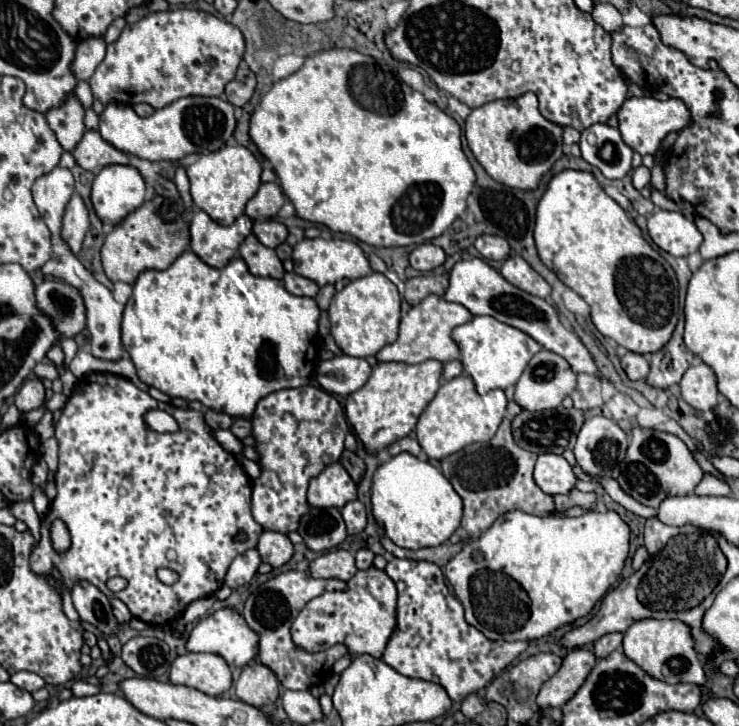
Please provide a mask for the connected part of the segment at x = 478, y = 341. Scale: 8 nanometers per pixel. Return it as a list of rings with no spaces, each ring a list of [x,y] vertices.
[[[474,317],[472,321],[456,327],[452,331],[452,339],[460,345],[460,361],[464,365],[464,371],[474,379],[476,391],[480,395],[486,395],[492,389],[506,389],[510,385],[516,385],[528,361],[542,349],[524,331],[500,323],[492,317]]]

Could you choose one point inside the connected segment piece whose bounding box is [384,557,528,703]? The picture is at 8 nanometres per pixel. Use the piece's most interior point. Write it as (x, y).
(432, 641)

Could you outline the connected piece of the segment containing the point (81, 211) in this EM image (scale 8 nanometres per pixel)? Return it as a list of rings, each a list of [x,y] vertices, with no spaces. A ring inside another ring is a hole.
[[[74,193],[74,197],[70,199],[70,203],[66,207],[64,227],[62,227],[62,235],[74,253],[78,253],[82,249],[82,241],[84,241],[84,235],[88,233],[88,229],[90,229],[88,209],[86,209],[82,197],[78,193]]]

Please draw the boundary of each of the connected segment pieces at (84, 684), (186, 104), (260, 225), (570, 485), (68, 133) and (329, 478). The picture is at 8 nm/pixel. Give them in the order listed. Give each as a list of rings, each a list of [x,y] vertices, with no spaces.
[[[74,681],[74,685],[72,685],[74,697],[88,697],[88,695],[96,695],[96,693],[100,693],[100,687],[92,685],[88,681]]]
[[[182,97],[150,117],[138,117],[122,103],[108,103],[100,115],[100,135],[116,149],[146,161],[178,161],[190,153],[218,151],[232,137],[234,127],[234,107],[220,97]]]
[[[264,219],[264,221],[254,221],[254,235],[258,237],[258,241],[270,249],[278,247],[280,243],[286,241],[286,235],[288,235],[288,229],[274,221],[274,219]]]
[[[542,453],[534,467],[534,481],[546,495],[558,495],[574,489],[576,475],[562,455]]]
[[[74,93],[68,95],[62,105],[48,109],[46,121],[66,151],[72,151],[72,147],[76,147],[76,143],[82,139],[82,135],[86,131],[84,107]]]
[[[340,463],[328,465],[308,487],[308,503],[312,507],[338,507],[356,499],[356,485]]]

